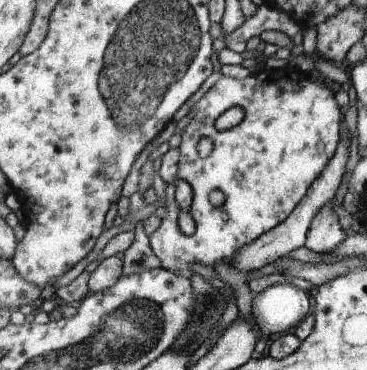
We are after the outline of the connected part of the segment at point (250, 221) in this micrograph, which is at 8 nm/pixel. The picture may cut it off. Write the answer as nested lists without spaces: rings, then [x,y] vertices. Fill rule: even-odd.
[[[251,73],[247,78],[243,78],[242,80],[222,76],[221,79],[219,79],[217,83],[215,83],[215,85],[213,85],[213,87],[211,87],[211,89],[197,103],[195,103],[193,107],[191,107],[191,111],[193,111],[194,116],[183,129],[182,142],[176,150],[179,155],[179,159],[177,162],[178,173],[175,179],[182,179],[190,185],[191,189],[193,189],[193,200],[189,212],[196,223],[196,229],[192,235],[185,235],[185,233],[181,231],[181,227],[179,227],[181,207],[179,207],[179,203],[177,203],[177,199],[175,199],[177,185],[175,185],[175,183],[168,184],[166,187],[167,197],[165,200],[167,215],[164,217],[161,227],[159,227],[159,229],[150,236],[152,248],[155,250],[157,257],[159,257],[162,261],[163,268],[167,268],[169,271],[179,275],[191,277],[194,274],[190,270],[193,263],[200,263],[211,267],[212,265],[215,265],[217,261],[222,261],[232,265],[232,259],[239,248],[244,248],[248,243],[255,241],[258,237],[261,237],[268,231],[275,229],[280,223],[283,223],[290,217],[291,214],[294,213],[295,208],[303,201],[303,198],[310,193],[311,186],[313,186],[314,183],[322,177],[323,170],[330,165],[335,154],[338,153],[338,147],[342,141],[341,135],[343,135],[343,117],[341,117],[343,113],[341,113],[341,106],[337,103],[335,93],[331,90],[331,88],[327,88],[321,82],[311,79],[309,74],[305,77],[305,79],[301,79],[301,81],[297,83],[291,83],[284,73],[280,75],[272,75],[268,78],[268,81],[263,81],[262,78],[255,73]],[[231,107],[242,108],[244,110],[243,119],[239,124],[229,128],[228,130],[216,131],[215,119],[219,119],[219,117],[221,117],[227,109],[231,109]],[[200,137],[207,137],[213,143],[213,149],[206,158],[199,157],[199,151],[197,151],[197,143],[199,143]],[[217,189],[222,191],[225,195],[224,202],[220,206],[213,205],[213,201],[211,201],[211,193],[213,193],[213,191],[217,191]]]

